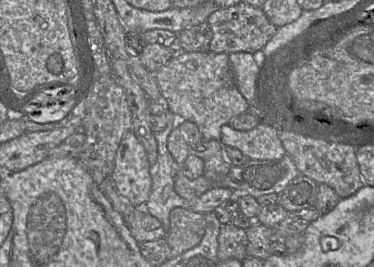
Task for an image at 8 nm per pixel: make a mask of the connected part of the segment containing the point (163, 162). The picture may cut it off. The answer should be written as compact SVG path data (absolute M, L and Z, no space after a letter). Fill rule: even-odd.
M171 117L166 128L154 137L158 146L157 162L151 167L151 192L145 210L156 217L166 230L169 228L170 211L174 208L189 208L191 201L179 196L174 189L174 178L179 166L167 147L168 136L178 125L178 119Z

